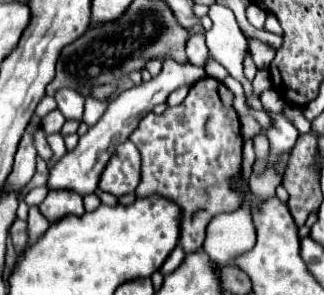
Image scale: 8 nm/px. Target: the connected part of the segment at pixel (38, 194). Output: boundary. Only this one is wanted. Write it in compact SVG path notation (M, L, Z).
M37 187L30 190L25 198L24 201L31 207L35 205L39 205L47 196L48 190L46 187Z

